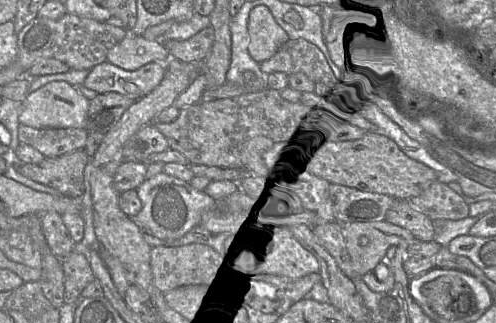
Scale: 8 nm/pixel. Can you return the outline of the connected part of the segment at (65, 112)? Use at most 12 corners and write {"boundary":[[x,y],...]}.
{"boundary":[[65,81],[29,93],[19,125],[85,128],[89,100]]}

